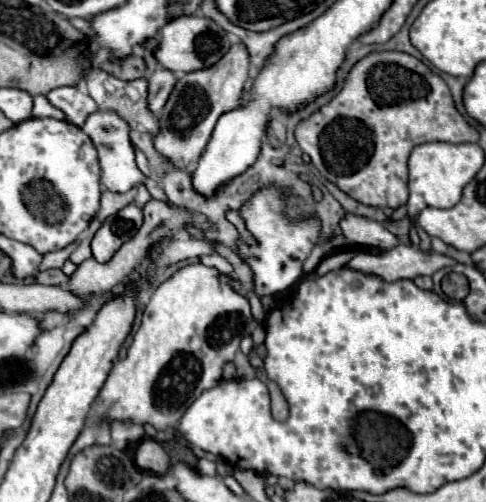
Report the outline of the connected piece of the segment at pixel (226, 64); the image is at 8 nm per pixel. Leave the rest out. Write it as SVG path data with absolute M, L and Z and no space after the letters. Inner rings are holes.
M238 42L222 56L222 60L218 60L218 64L196 72L180 72L174 92L170 94L170 100L166 102L160 114L160 134L154 138L156 150L174 166L192 172L200 156L204 154L206 144L210 142L218 118L240 106L246 82L250 78L248 70L248 48L242 42Z

